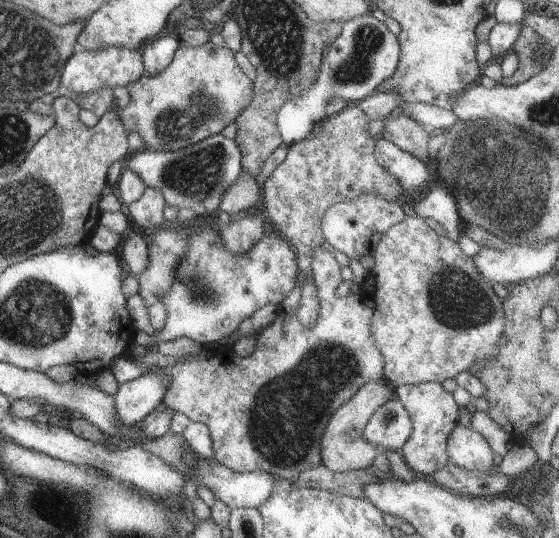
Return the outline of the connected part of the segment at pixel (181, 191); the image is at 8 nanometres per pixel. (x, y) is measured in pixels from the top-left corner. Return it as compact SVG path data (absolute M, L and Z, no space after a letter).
M218 133L175 152L141 149L129 157L127 166L143 178L146 186L159 190L168 206L193 210L197 221L209 222L203 214L213 214L219 208L225 192L241 175L241 154L235 140Z

